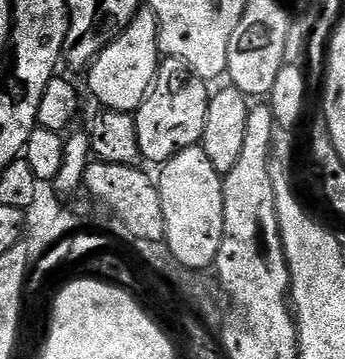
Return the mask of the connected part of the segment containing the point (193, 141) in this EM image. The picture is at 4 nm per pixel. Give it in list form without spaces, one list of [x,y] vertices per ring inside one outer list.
[[[162,57],[158,63],[158,74],[149,95],[133,114],[136,123],[136,139],[140,143],[141,160],[164,163],[180,151],[199,144],[204,131],[204,119],[208,115],[211,94],[206,93],[207,82],[189,69],[184,59]]]

